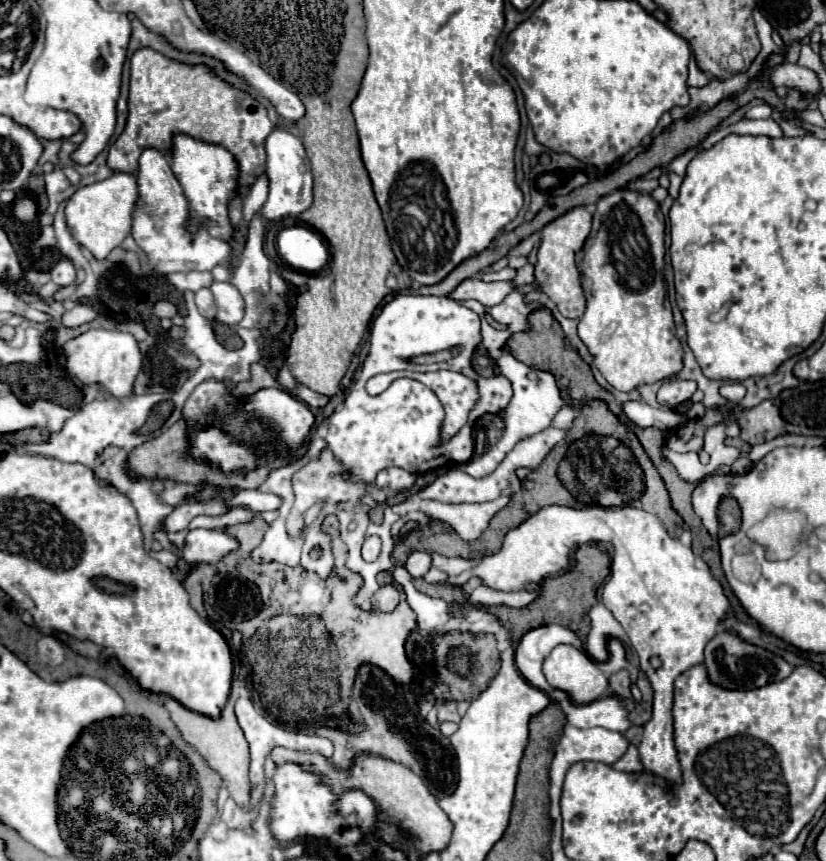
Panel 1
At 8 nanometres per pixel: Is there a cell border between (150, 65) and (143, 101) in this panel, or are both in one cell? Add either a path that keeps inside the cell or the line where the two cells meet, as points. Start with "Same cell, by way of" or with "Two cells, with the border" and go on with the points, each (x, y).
Same cell, by way of (144, 75)

